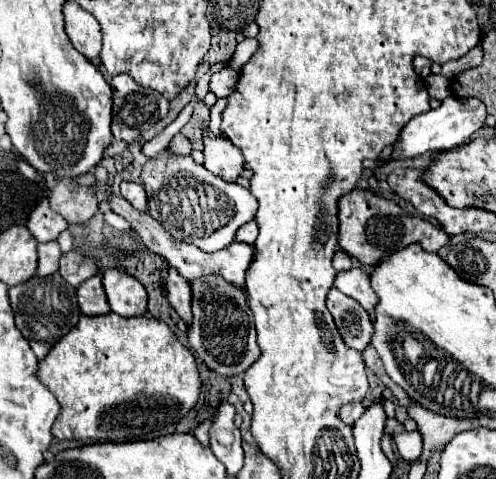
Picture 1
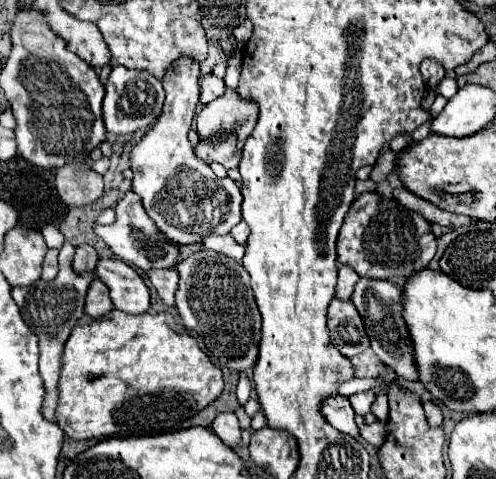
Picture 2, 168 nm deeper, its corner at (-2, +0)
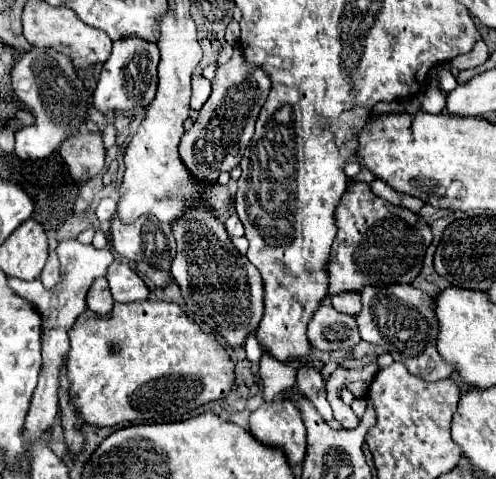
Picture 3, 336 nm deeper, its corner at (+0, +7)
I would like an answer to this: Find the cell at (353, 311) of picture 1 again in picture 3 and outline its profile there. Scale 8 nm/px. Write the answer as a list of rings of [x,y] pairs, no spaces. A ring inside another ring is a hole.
[[[328,302],[320,304],[320,308],[314,312],[306,336],[316,350],[328,352],[354,348],[360,342],[356,318],[336,312]]]

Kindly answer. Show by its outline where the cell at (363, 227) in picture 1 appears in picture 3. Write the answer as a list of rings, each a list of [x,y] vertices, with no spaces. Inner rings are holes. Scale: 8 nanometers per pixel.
[[[356,182],[342,194],[334,216],[338,234],[326,266],[330,280],[328,298],[340,292],[362,292],[366,286],[410,284],[420,274],[422,258],[432,242],[432,232],[418,214],[376,198],[368,184]]]

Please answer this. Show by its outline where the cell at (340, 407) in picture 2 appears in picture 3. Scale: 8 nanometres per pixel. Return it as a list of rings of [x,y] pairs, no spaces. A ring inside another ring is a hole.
[[[300,362],[296,368],[296,380],[298,380],[298,388],[300,392],[304,392],[304,396],[316,406],[316,410],[320,412],[320,416],[330,422],[332,420],[332,408],[326,400],[326,390],[324,388],[324,380],[320,376],[320,372],[312,366],[308,366],[306,362]]]

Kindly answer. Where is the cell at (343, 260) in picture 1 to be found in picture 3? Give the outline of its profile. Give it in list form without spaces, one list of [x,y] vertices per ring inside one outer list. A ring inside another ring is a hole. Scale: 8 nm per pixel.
[[[336,294],[330,298],[332,306],[342,312],[342,314],[348,314],[348,316],[358,316],[358,312],[362,310],[362,302],[360,302],[360,296],[358,294]]]

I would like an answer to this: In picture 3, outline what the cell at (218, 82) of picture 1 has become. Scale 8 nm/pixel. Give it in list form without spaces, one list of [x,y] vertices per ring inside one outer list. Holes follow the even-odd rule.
[[[194,76],[192,78],[192,98],[190,98],[190,108],[192,110],[200,110],[202,104],[208,100],[210,96],[210,80],[206,80],[204,76]]]

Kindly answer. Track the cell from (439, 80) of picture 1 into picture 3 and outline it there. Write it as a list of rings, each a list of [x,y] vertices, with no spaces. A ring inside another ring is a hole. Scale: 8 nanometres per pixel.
[[[440,70],[438,72],[438,84],[440,84],[444,94],[450,94],[456,88],[456,78],[454,78],[454,74],[450,70]]]

